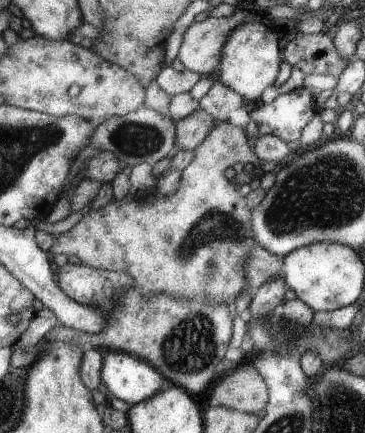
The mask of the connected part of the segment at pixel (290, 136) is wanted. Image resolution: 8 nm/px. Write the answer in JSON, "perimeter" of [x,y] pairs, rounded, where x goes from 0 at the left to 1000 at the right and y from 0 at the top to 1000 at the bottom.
{"perimeter":[[[819,201],[789,217],[762,219],[742,240],[685,249],[685,277],[668,300],[682,323],[745,309],[797,337],[814,337],[827,300],[871,252],[855,212]]]}

